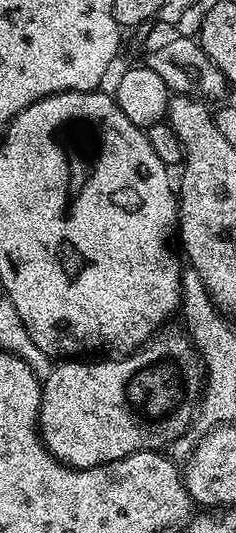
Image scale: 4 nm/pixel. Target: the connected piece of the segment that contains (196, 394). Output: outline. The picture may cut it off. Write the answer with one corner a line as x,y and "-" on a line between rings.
162,330
153,338
146,341
141,348
134,349
129,354
119,355
118,360
82,360
83,358
66,358
63,364
55,363
51,374
42,380
42,401
38,407
38,435
42,437
42,443
61,464
67,464
70,468
95,468
101,464
111,464
134,452
148,452
162,450
179,440
188,430
188,426
194,421
194,414
198,410
198,402
204,387
204,369
202,357
198,349
194,347
194,341
185,331
166,332

